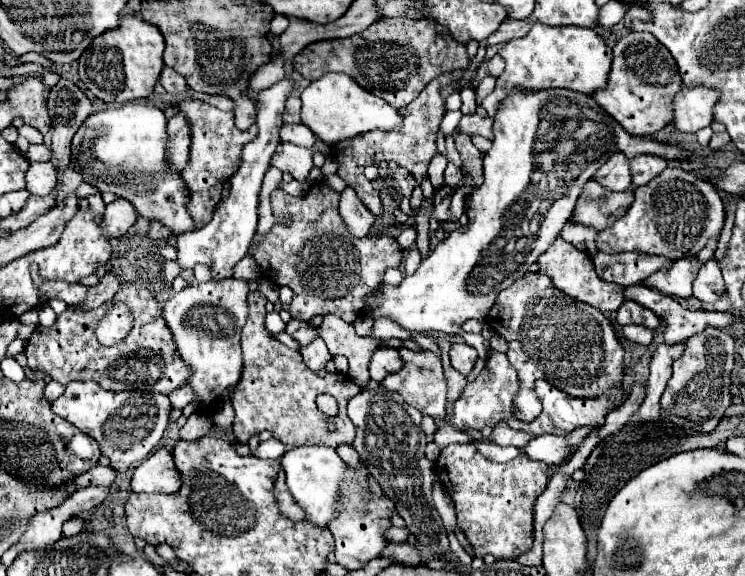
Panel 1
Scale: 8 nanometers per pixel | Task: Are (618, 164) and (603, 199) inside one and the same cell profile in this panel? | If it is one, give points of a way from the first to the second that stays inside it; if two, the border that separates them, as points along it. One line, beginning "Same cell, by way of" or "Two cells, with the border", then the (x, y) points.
Two cells, with the border (594, 179), (596, 179), (596, 182), (599, 182), (605, 189), (611, 191), (626, 191), (633, 188)

